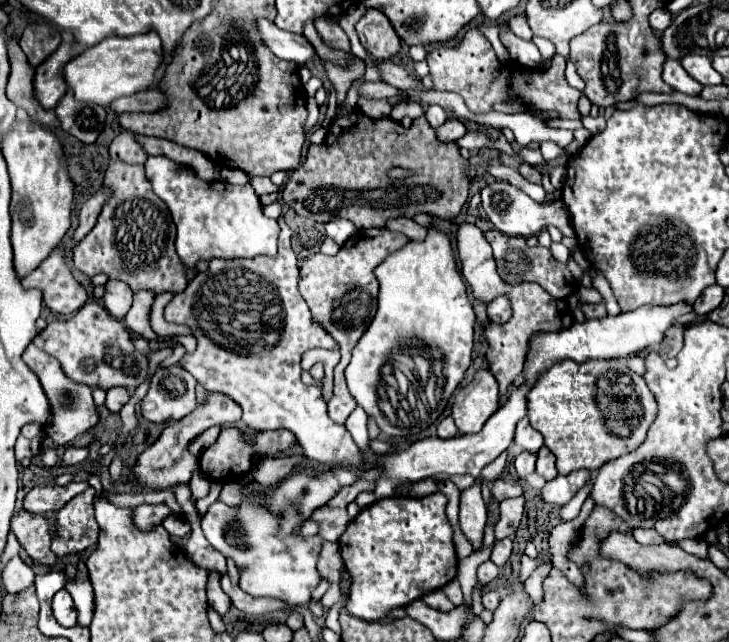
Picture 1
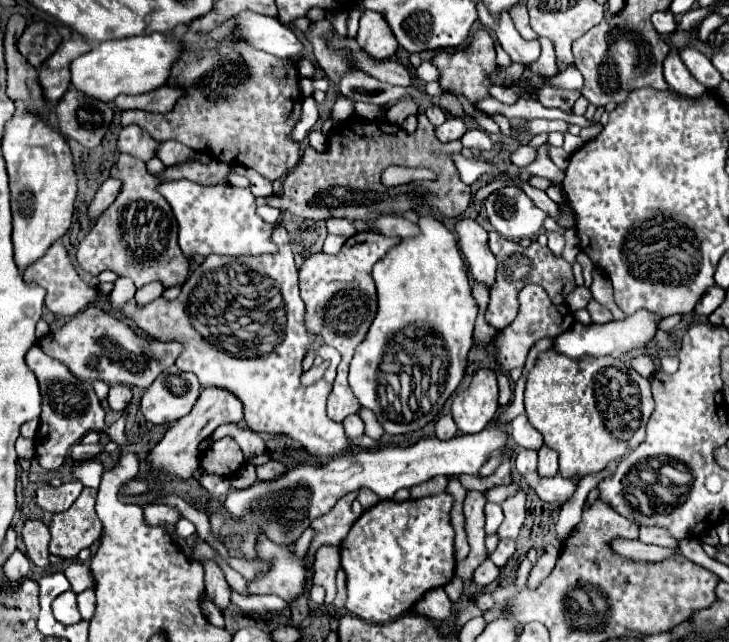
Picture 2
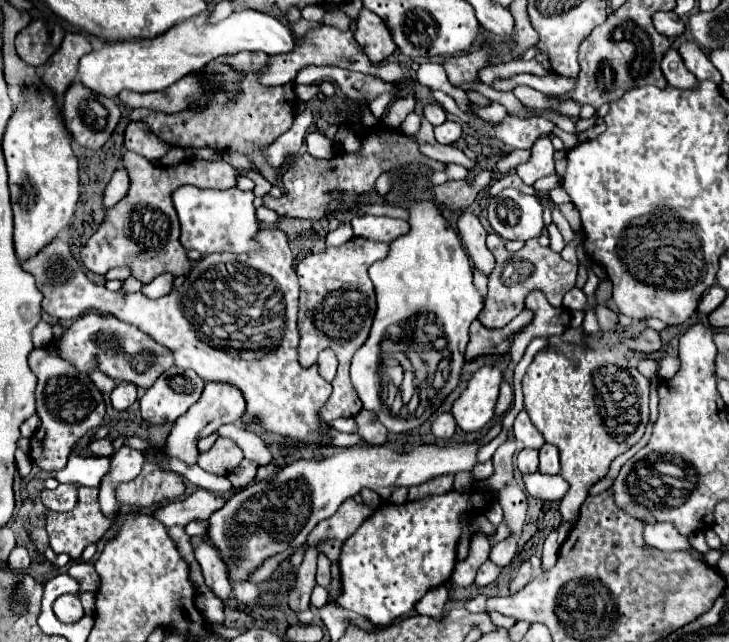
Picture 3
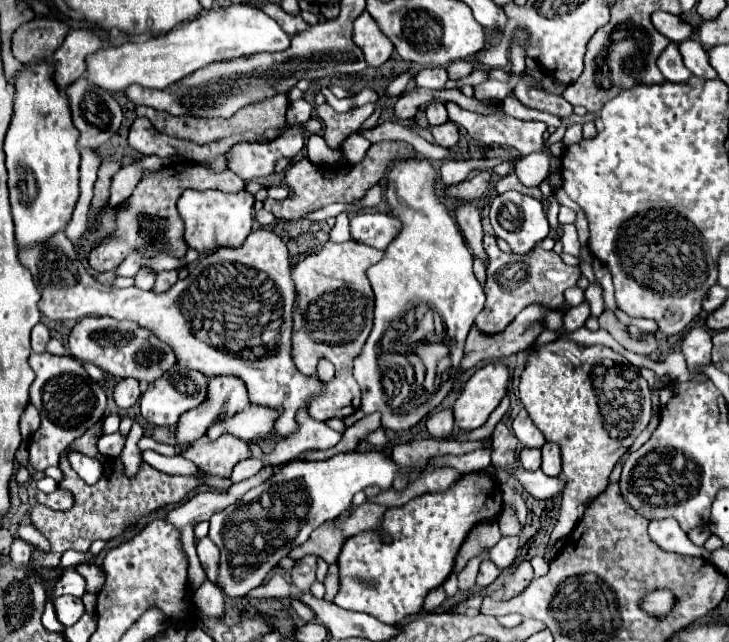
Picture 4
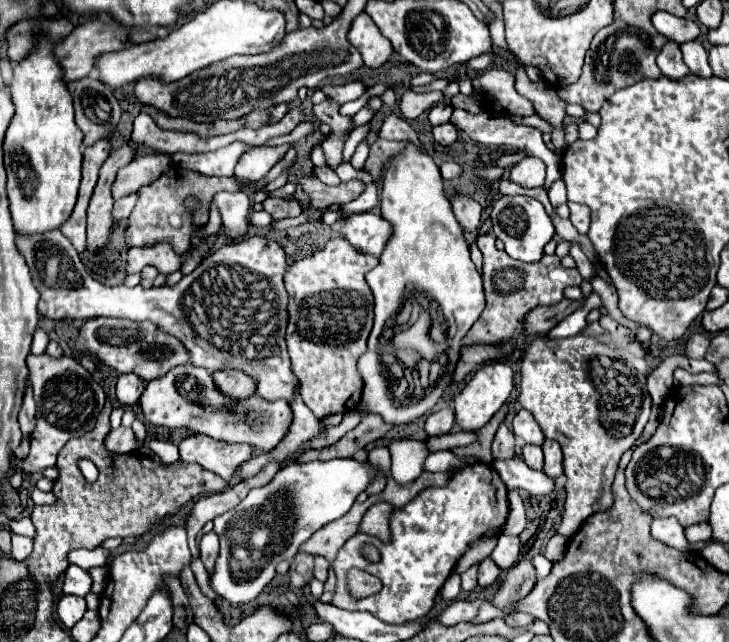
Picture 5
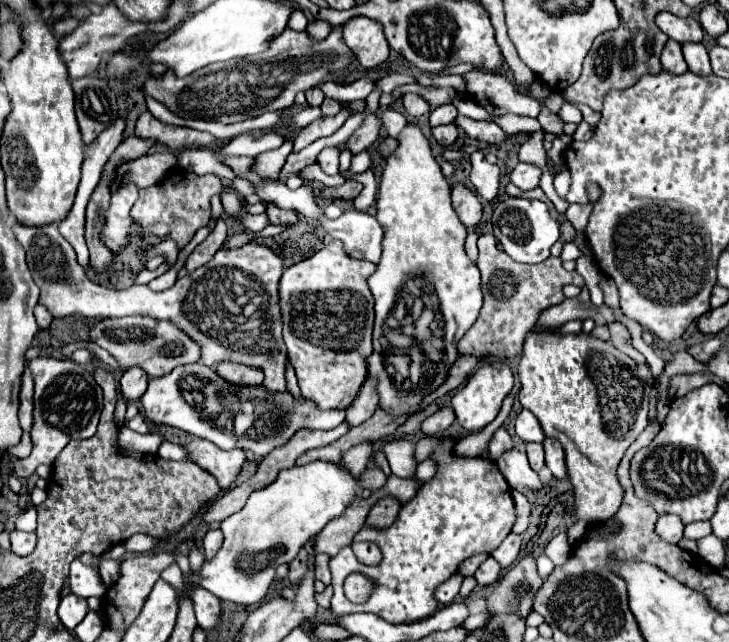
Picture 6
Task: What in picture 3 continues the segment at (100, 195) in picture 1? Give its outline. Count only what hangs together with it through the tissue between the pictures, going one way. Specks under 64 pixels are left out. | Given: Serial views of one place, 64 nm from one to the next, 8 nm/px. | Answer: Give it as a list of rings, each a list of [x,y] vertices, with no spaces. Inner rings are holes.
[[[116,170],[110,178],[110,182],[106,184],[104,188],[104,196],[102,196],[102,206],[104,208],[112,208],[124,194],[126,194],[126,188],[128,188],[128,176],[126,176],[126,170]]]

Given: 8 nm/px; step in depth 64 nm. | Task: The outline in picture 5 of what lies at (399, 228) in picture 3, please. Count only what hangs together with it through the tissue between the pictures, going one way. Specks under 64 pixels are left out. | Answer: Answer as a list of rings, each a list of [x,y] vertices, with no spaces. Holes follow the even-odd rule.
[[[360,212],[360,214],[348,214],[348,218],[342,222],[338,220],[332,226],[332,230],[342,232],[344,238],[360,252],[380,256],[386,242],[390,240],[392,224],[384,220],[380,214]]]

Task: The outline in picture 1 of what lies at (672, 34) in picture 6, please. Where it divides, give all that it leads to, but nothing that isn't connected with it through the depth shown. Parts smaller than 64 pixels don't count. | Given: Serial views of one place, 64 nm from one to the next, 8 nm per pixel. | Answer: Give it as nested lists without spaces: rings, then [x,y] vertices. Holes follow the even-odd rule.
[[[658,8],[650,14],[650,26],[658,32],[662,32],[670,24],[670,20],[672,20],[672,14],[666,8]]]

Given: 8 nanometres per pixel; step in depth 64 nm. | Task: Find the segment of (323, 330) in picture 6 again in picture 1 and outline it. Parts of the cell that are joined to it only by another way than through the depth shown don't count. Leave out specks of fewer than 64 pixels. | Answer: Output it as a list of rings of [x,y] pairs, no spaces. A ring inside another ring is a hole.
[[[370,228],[358,230],[336,256],[314,254],[300,268],[300,294],[312,310],[314,320],[326,326],[326,330],[338,340],[342,350],[342,360],[334,368],[334,396],[328,402],[328,414],[336,424],[344,424],[350,412],[356,408],[356,400],[350,396],[344,382],[344,368],[350,362],[350,352],[360,340],[360,336],[370,326],[376,314],[378,302],[378,280],[374,276],[374,268],[384,262],[392,252],[404,248],[410,240],[402,232],[394,232],[388,228]]]

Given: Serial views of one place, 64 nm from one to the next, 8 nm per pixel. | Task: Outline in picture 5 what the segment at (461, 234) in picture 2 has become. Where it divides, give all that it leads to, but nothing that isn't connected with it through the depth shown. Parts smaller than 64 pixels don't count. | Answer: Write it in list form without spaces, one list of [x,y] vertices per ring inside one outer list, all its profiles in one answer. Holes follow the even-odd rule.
[[[454,196],[452,198],[452,210],[454,210],[454,216],[460,222],[460,226],[468,234],[476,234],[476,230],[480,226],[482,206],[470,196]]]

